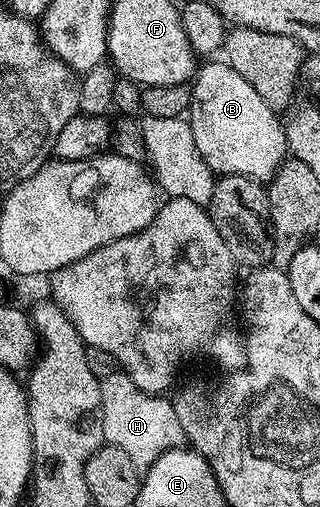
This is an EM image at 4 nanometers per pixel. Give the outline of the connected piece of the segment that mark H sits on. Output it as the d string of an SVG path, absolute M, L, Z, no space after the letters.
M117 371L118 373L110 373L105 378L101 378L98 390L100 391L100 428L103 438L109 444L120 447L120 451L128 454L128 459L132 459L132 463L139 471L145 471L150 468L152 463L156 463L156 459L161 453L167 453L169 449L177 449L187 444L186 432L180 427L180 419L176 419L176 411L173 404L165 396L146 393L140 387L136 387L136 383L125 371Z

